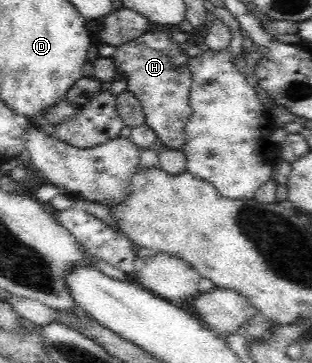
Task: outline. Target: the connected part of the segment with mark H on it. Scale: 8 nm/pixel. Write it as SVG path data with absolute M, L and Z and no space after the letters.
M147 31L141 37L117 46L112 58L120 78L127 81L126 89L140 101L146 123L159 141L169 149L182 149L186 139L185 126L192 114L192 75L188 66L191 57L179 47L179 43L171 40L171 33Z

